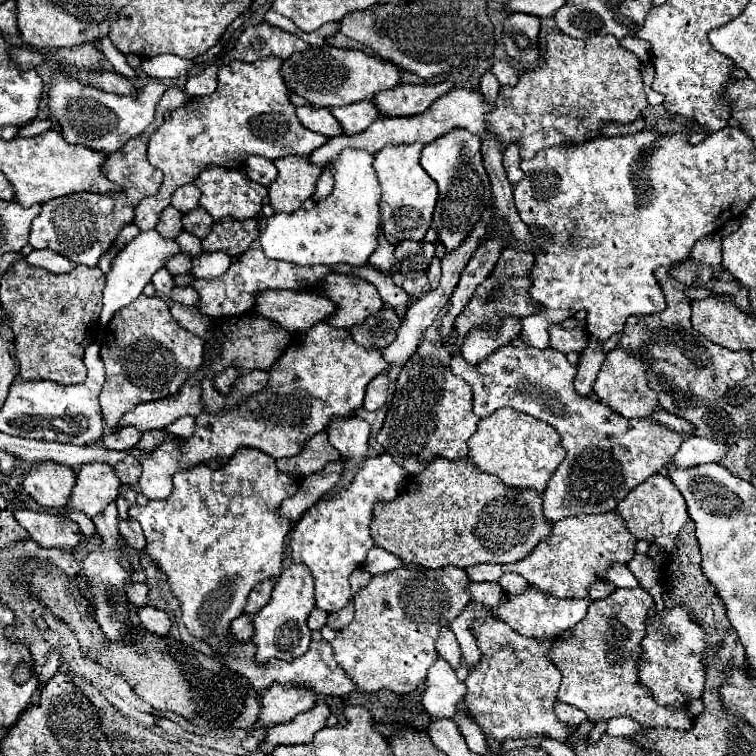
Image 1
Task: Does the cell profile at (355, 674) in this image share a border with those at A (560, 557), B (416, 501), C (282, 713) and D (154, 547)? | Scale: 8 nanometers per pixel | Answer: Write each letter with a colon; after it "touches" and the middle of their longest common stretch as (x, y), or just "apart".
A: touches (467, 575)
B: touches (445, 566)
C: apart
D: touches (341, 666)

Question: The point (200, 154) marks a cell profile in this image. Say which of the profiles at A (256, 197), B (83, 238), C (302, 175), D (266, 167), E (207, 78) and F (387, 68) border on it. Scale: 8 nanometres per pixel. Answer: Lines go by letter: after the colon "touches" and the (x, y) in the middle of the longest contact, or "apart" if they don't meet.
A: touches (216, 165)
B: touches (155, 167)
C: touches (291, 155)
D: touches (257, 155)
E: touches (210, 93)
F: touches (283, 78)

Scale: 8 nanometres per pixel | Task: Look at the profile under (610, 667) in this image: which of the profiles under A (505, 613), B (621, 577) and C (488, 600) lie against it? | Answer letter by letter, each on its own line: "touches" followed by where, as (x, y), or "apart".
A: touches (577, 622)
B: touches (628, 587)
C: touches (557, 667)

